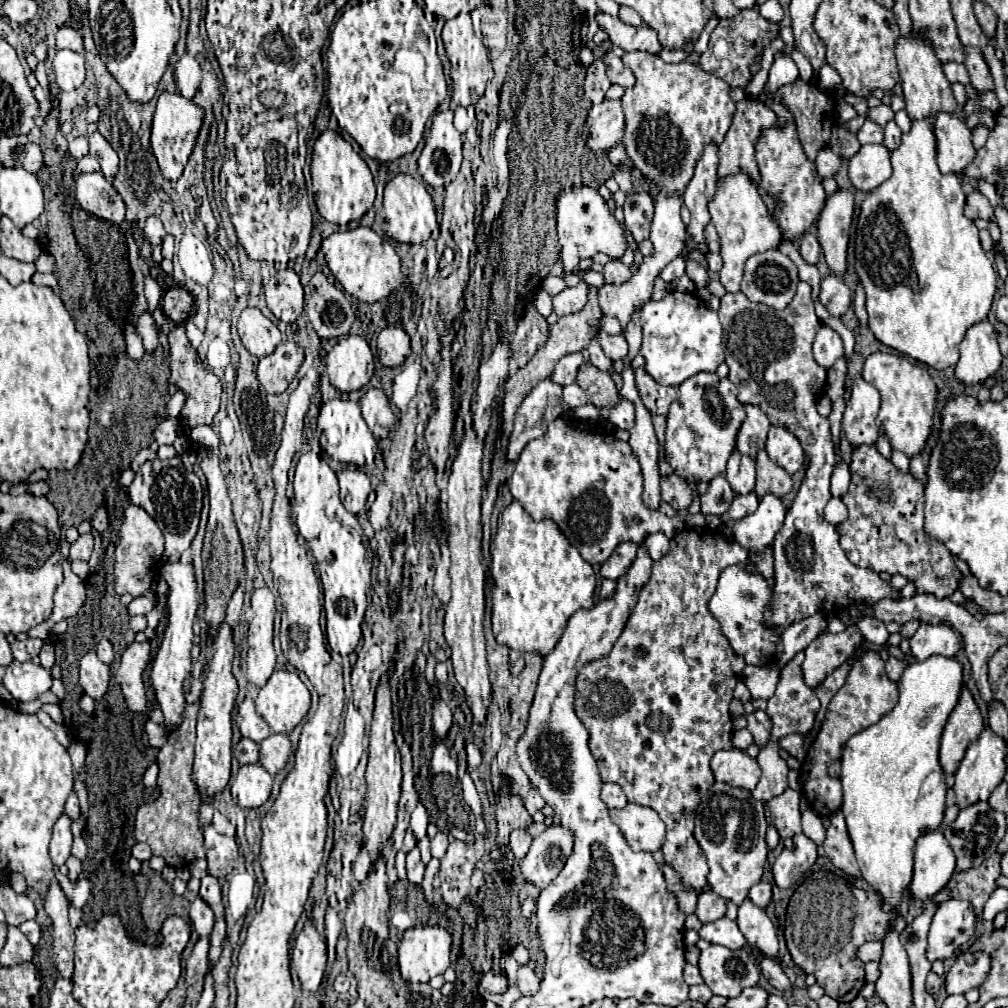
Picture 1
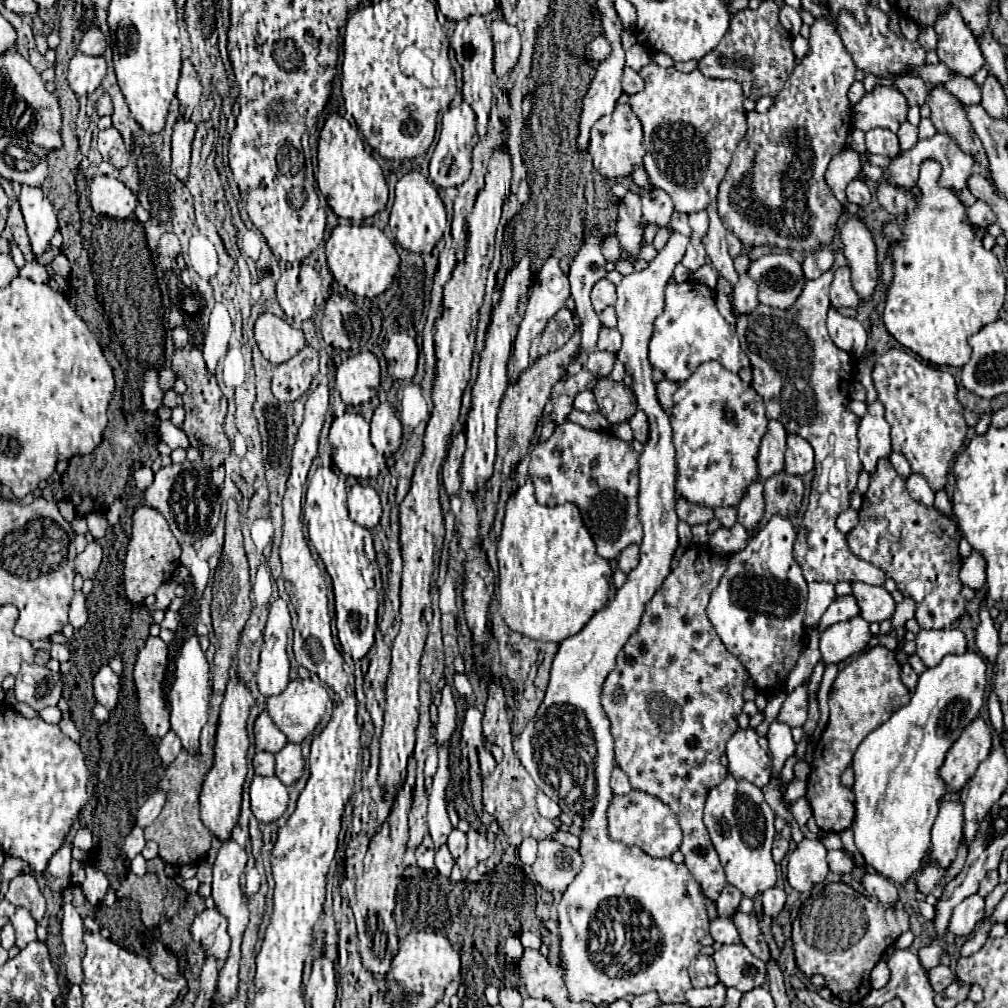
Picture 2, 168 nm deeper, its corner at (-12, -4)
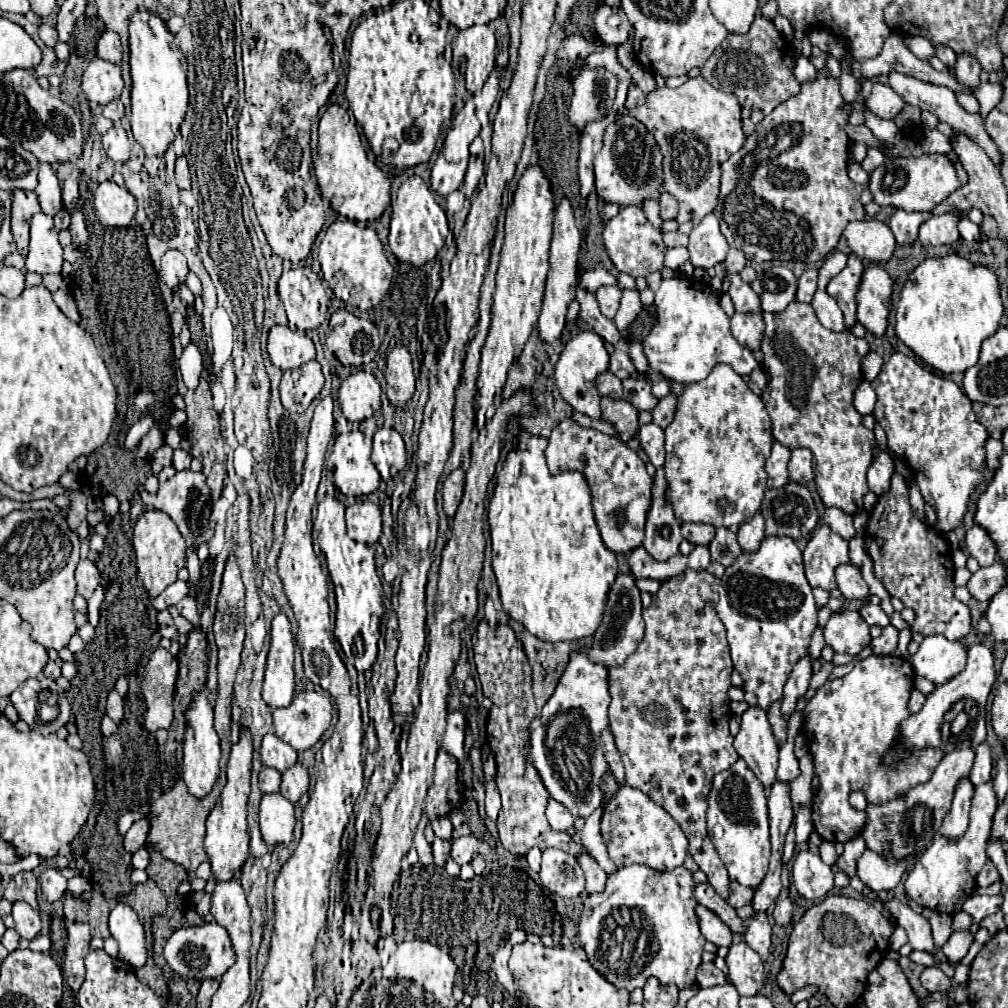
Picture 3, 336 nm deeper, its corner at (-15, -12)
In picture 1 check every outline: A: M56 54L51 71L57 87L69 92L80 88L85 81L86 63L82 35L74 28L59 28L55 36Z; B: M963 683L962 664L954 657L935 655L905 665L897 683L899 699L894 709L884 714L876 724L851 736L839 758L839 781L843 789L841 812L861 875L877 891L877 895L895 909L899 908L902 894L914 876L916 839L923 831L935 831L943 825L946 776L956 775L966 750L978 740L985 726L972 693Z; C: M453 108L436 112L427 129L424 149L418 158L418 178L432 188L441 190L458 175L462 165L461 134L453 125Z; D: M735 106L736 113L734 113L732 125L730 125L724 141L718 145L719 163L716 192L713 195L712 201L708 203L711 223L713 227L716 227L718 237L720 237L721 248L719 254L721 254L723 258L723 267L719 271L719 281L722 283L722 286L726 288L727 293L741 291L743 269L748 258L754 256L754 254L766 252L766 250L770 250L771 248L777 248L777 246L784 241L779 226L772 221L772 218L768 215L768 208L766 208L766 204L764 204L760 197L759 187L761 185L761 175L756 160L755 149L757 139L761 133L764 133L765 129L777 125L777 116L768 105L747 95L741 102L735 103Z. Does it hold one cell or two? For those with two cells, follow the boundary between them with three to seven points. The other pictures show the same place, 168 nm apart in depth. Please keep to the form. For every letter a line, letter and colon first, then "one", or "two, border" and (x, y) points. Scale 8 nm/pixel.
A: two, border (57, 50), (67, 48), (82, 53)
B: two, border (963, 686), (953, 710), (945, 721), (939, 741), (938, 762), (941, 769), (947, 775)
C: one
D: two, border (717, 181), (723, 176), (742, 171), (746, 172), (759, 186)

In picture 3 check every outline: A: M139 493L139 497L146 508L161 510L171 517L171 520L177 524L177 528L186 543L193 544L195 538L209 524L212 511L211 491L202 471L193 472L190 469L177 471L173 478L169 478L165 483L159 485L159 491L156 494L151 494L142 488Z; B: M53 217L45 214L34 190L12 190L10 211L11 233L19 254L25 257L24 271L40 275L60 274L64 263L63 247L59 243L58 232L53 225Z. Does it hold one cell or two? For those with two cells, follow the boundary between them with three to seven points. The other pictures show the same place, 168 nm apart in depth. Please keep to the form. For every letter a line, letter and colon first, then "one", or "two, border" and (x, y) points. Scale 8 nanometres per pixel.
A: one
B: two, border (41, 211), (35, 213), (30, 219), (26, 257)

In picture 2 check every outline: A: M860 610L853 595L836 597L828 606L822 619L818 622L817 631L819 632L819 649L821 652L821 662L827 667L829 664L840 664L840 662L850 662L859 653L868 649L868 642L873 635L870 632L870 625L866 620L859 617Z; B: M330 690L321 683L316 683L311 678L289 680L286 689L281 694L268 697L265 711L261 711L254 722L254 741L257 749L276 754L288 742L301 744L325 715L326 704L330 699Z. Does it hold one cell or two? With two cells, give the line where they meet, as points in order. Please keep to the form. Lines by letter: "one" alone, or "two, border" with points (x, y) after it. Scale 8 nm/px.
A: two, border (858, 617), (855, 616), (846, 621), (837, 621), (820, 635)
B: two, border (266, 710), (269, 718), (285, 735), (288, 741)

